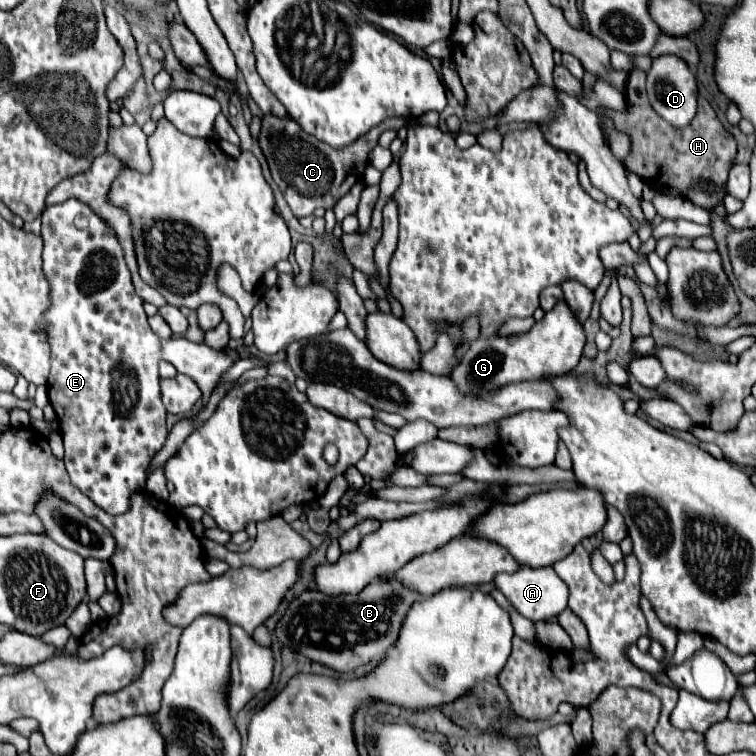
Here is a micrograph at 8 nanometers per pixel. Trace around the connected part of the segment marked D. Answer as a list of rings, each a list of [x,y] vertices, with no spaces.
[[[661,55],[653,59],[651,69],[647,71],[647,97],[657,115],[661,115],[667,123],[675,127],[689,125],[697,111],[697,83],[685,61],[675,55]]]

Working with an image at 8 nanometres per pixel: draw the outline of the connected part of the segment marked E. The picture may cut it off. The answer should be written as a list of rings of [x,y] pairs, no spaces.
[[[65,201],[61,205],[53,205],[49,209],[43,211],[43,225],[41,225],[41,237],[45,243],[43,249],[43,269],[45,275],[49,277],[51,283],[51,307],[45,313],[45,319],[49,321],[49,345],[51,345],[51,375],[49,375],[49,383],[47,383],[47,395],[49,401],[57,413],[57,421],[59,421],[59,433],[63,437],[63,445],[65,445],[65,467],[67,473],[73,481],[73,485],[87,495],[97,507],[101,507],[103,511],[107,511],[109,515],[123,515],[129,511],[129,503],[131,503],[131,495],[145,491],[145,481],[147,481],[147,471],[151,467],[153,457],[163,449],[165,441],[167,441],[167,425],[165,425],[165,407],[161,405],[161,395],[159,395],[159,361],[161,361],[161,341],[159,337],[149,329],[147,323],[147,315],[143,311],[143,301],[135,295],[133,285],[131,285],[131,275],[129,269],[125,265],[123,259],[123,251],[117,243],[117,237],[113,237],[113,233],[109,233],[109,229],[105,229],[105,225],[101,225],[101,217],[97,217],[87,205],[81,205],[79,201]]]

